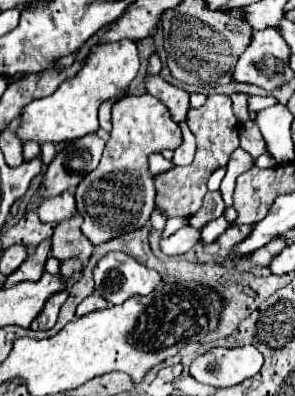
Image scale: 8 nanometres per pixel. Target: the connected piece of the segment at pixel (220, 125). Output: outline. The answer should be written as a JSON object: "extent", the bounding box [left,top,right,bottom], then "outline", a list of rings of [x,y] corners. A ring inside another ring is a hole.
{"extent":[152,95,240,217],"outline":[[[208,95],[208,101],[200,109],[190,109],[188,127],[196,137],[196,157],[190,165],[180,167],[174,165],[172,169],[152,175],[156,185],[156,203],[154,211],[166,213],[166,217],[192,217],[200,207],[206,195],[206,183],[210,175],[228,163],[228,157],[238,147],[238,127],[240,121],[234,119],[232,101],[228,95]]]}

